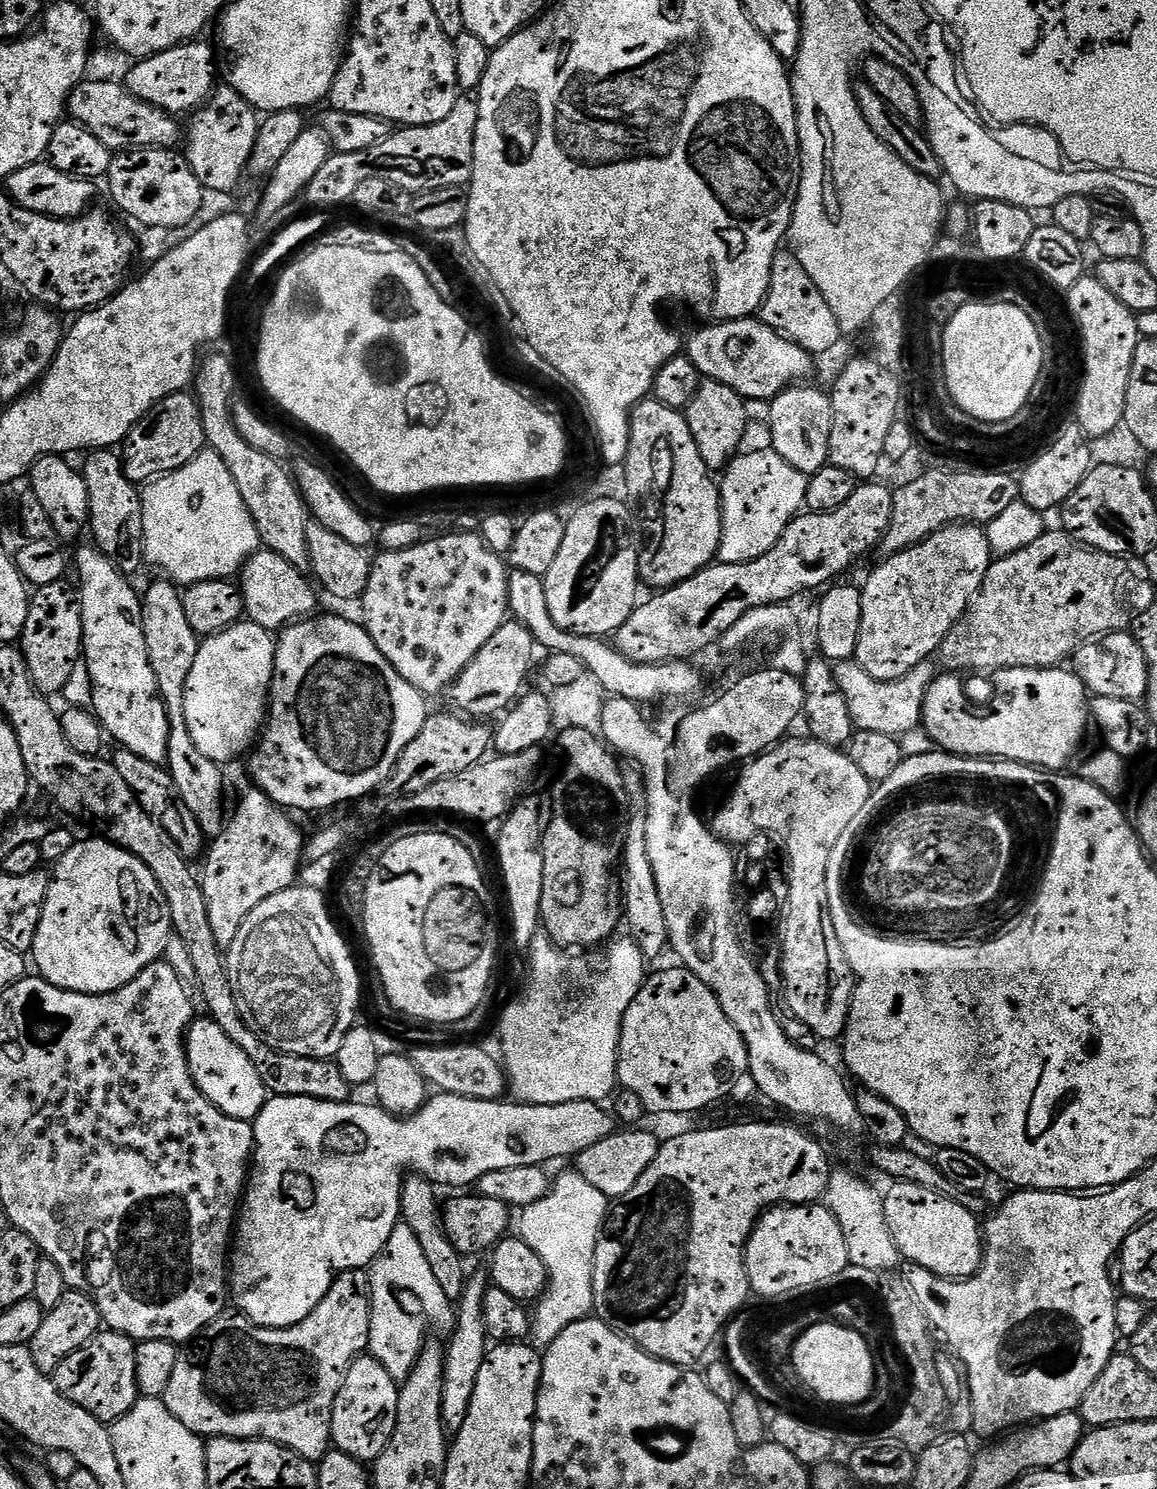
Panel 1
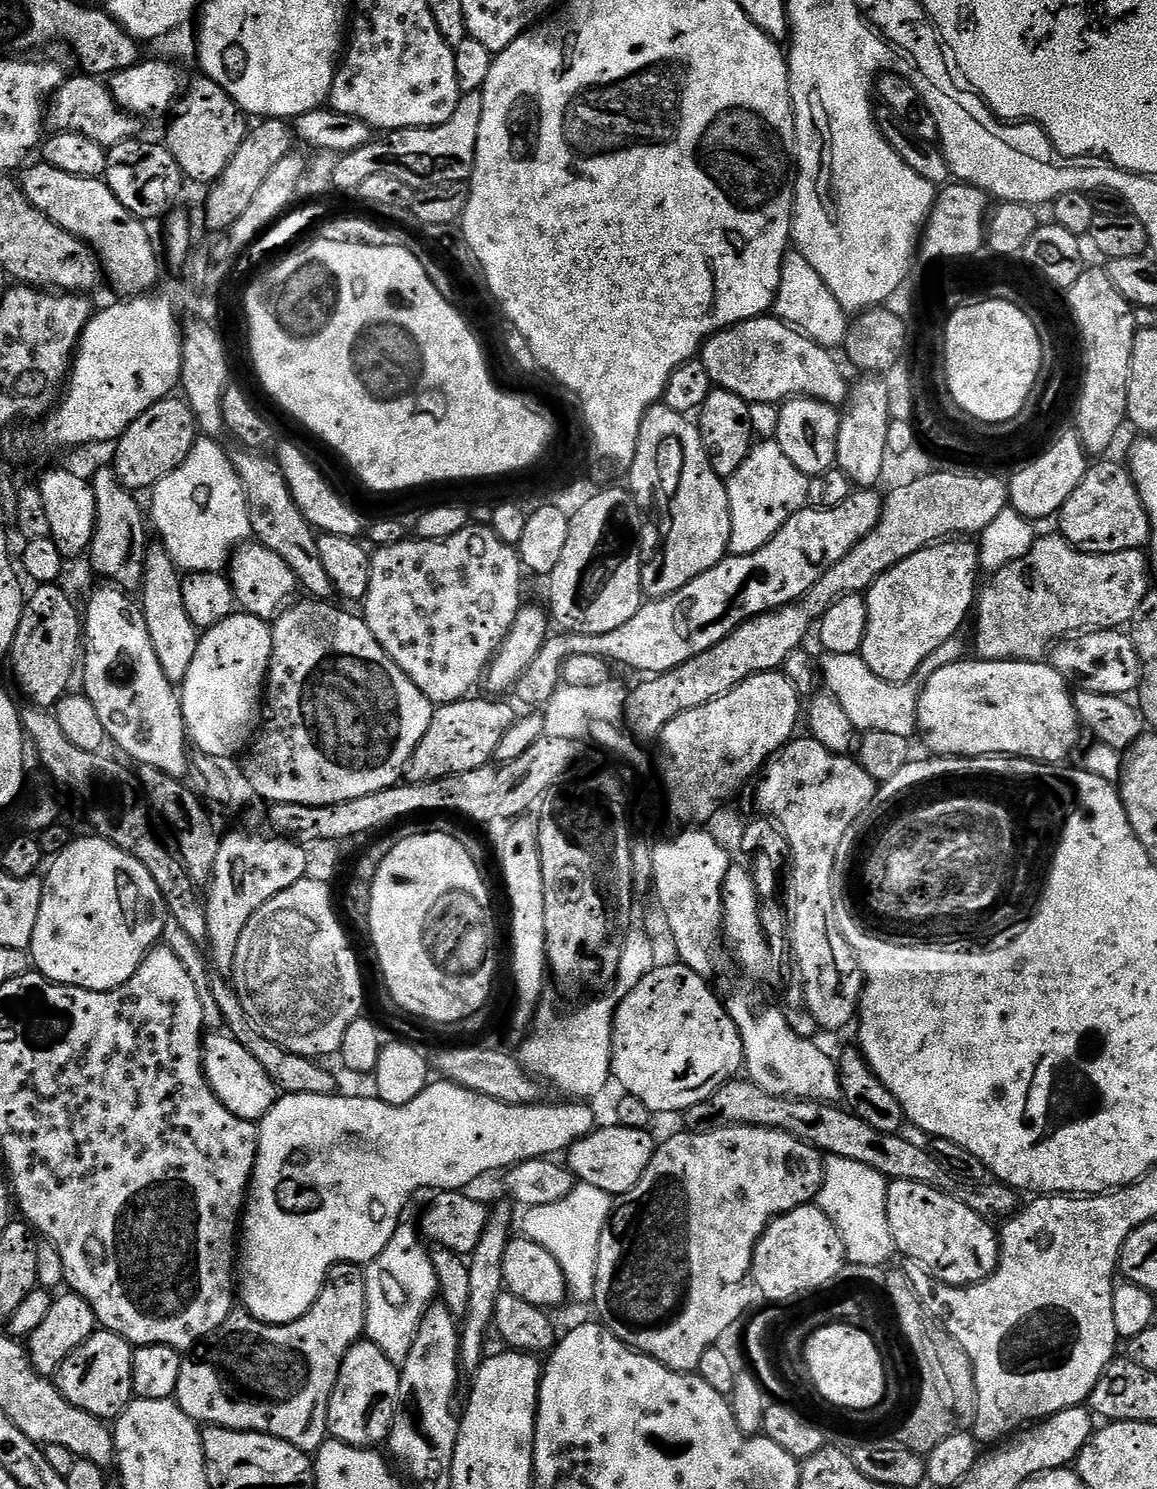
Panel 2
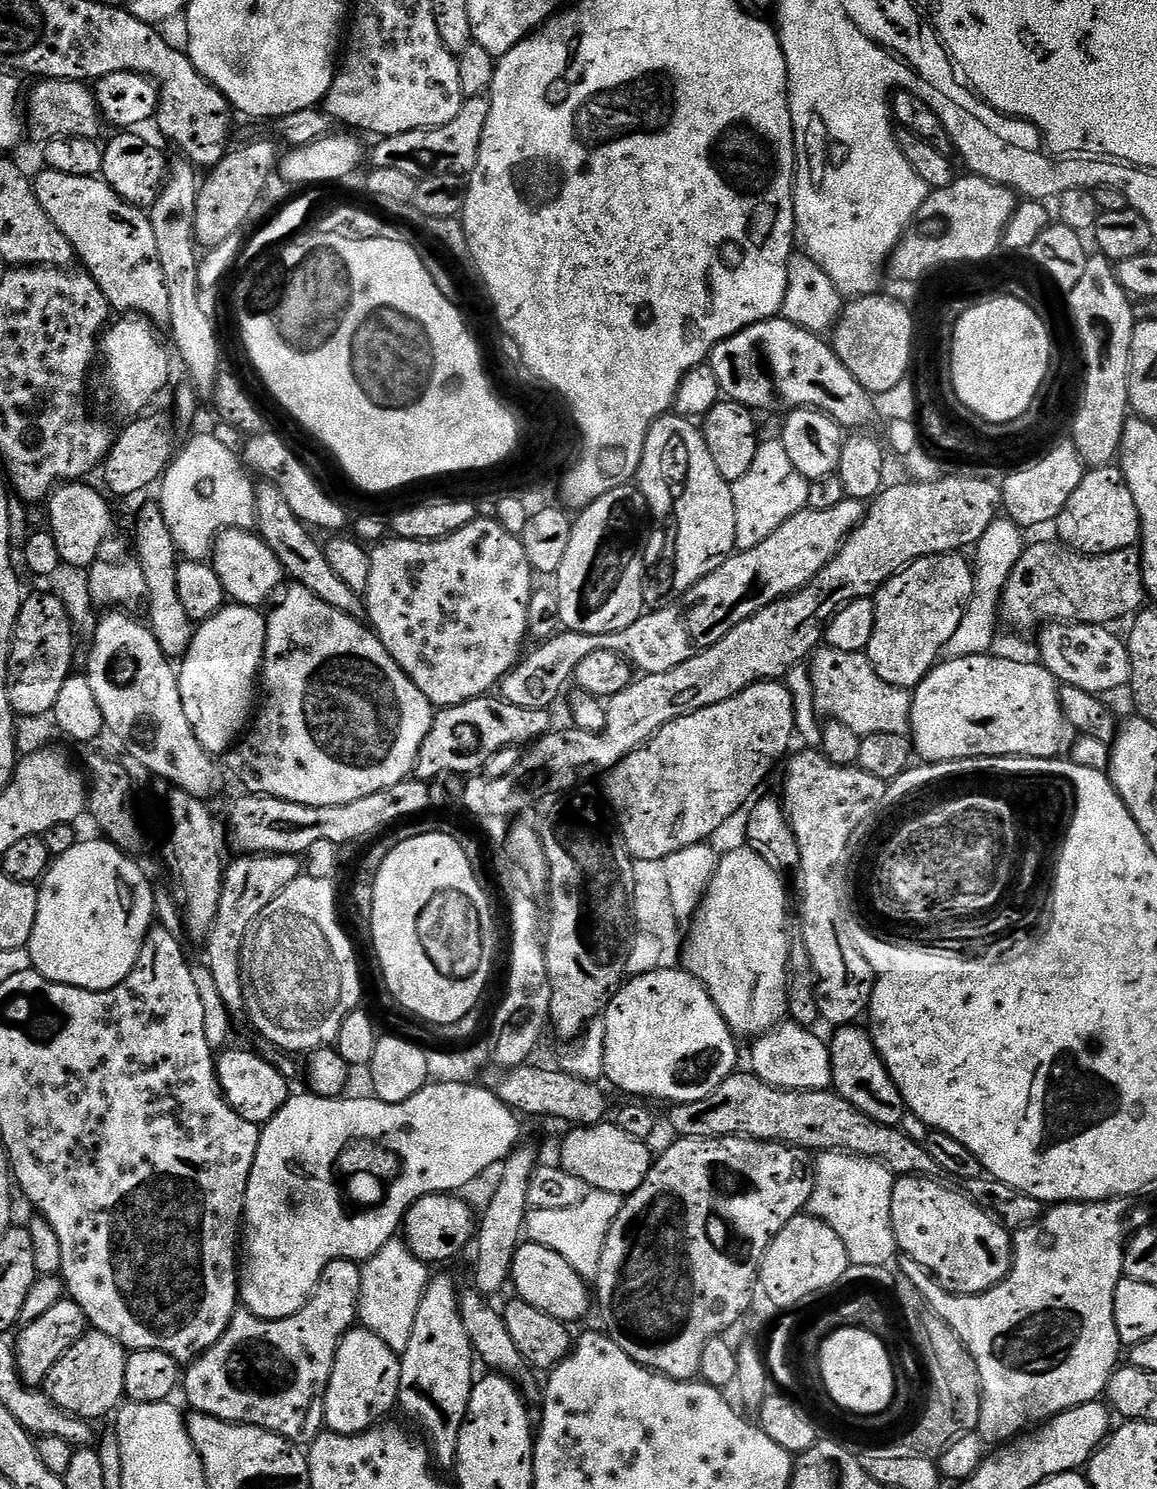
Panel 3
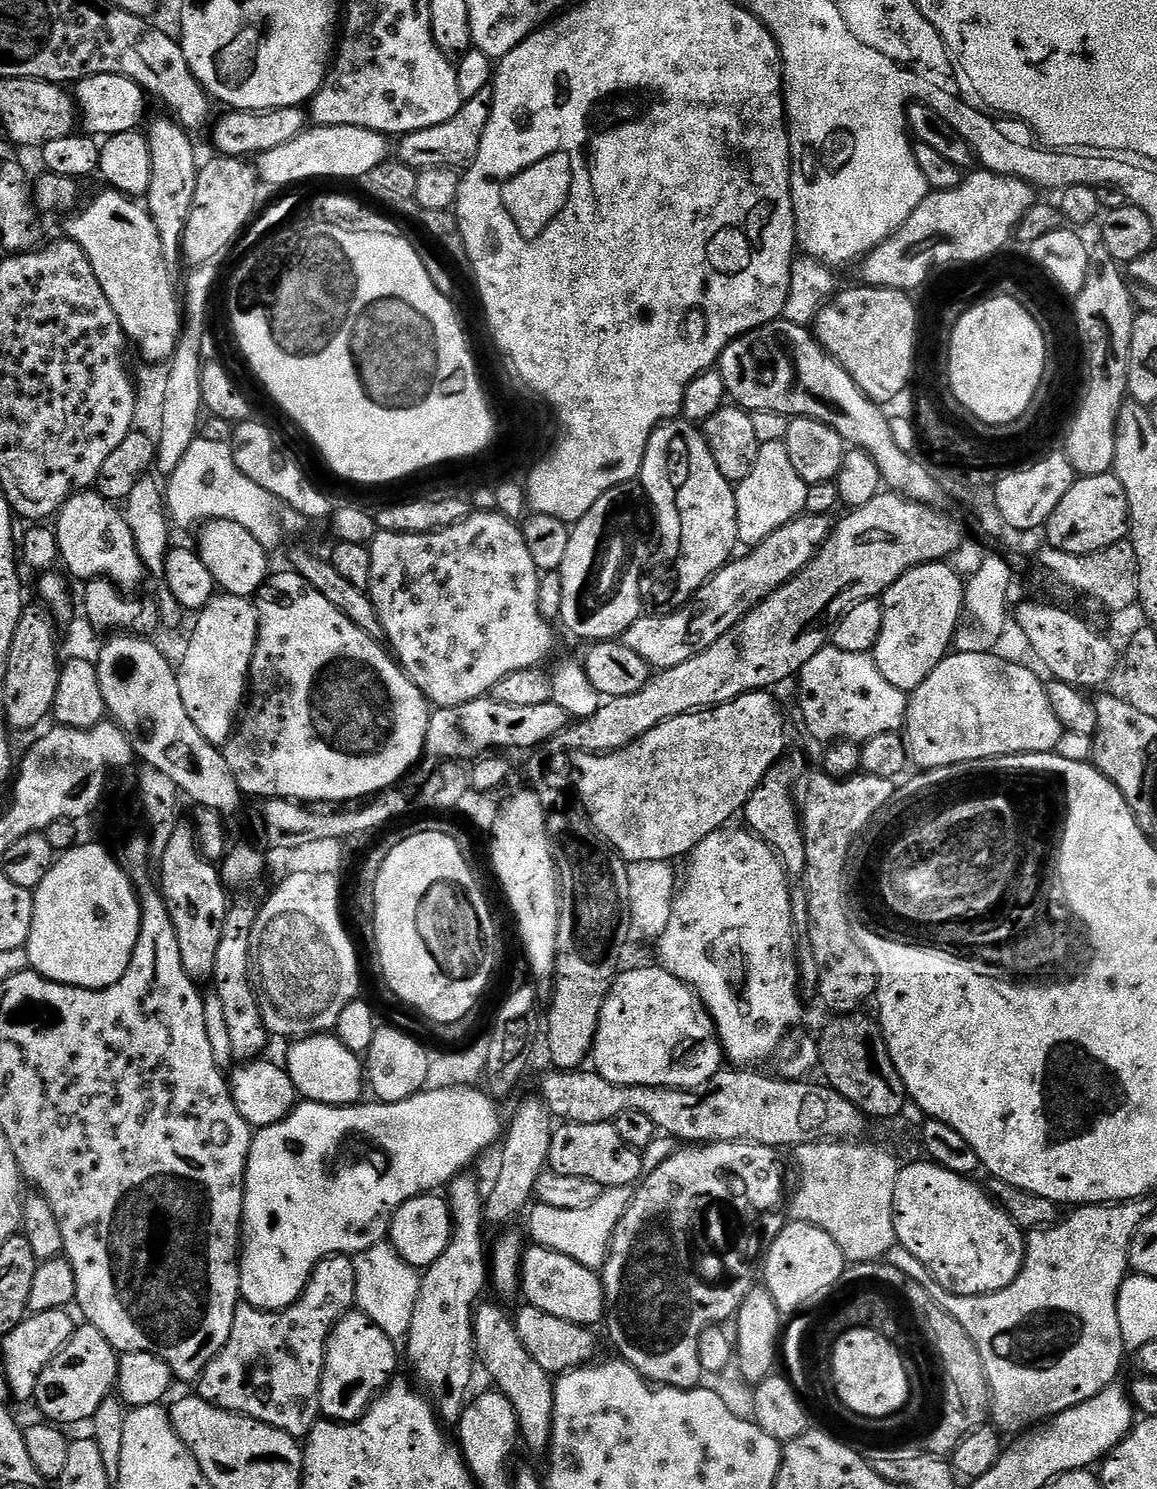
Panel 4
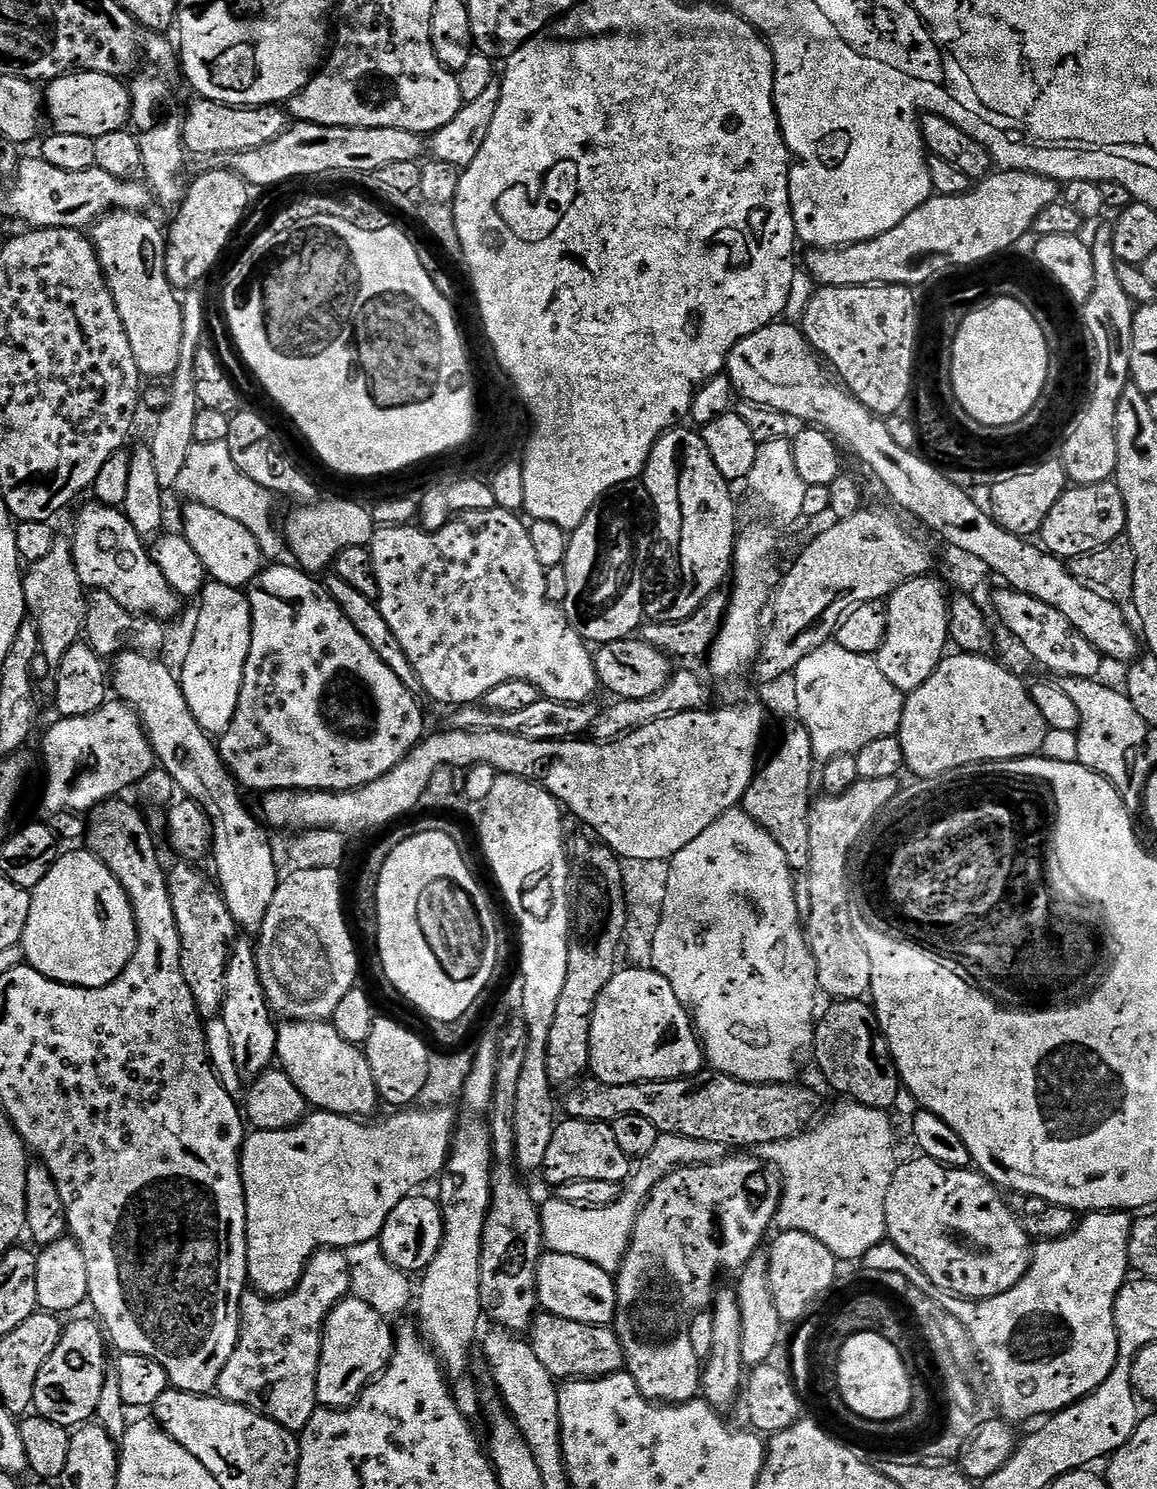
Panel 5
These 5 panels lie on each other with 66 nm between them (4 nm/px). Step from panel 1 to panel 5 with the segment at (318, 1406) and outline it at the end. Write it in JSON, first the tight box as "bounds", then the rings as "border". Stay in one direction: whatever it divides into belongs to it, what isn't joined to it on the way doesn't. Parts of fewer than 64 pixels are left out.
{"bounds":[216,1248,351,1434],"border":[[[321,1248],[315,1252],[310,1259],[306,1270],[302,1274],[302,1278],[298,1282],[296,1288],[292,1292],[288,1292],[285,1296],[269,1298],[260,1295],[255,1290],[245,1291],[244,1297],[240,1299],[240,1337],[234,1346],[234,1354],[230,1354],[230,1362],[226,1362],[226,1366],[222,1370],[222,1374],[216,1380],[216,1392],[220,1399],[229,1400],[235,1404],[246,1406],[250,1410],[254,1410],[258,1414],[262,1414],[266,1418],[270,1418],[274,1422],[278,1422],[285,1430],[293,1434],[303,1432],[306,1422],[310,1422],[310,1418],[317,1410],[316,1403],[316,1383],[318,1382],[318,1366],[320,1365],[320,1351],[322,1350],[322,1334],[324,1333],[324,1323],[330,1314],[330,1310],[334,1310],[334,1306],[343,1300],[345,1296],[351,1293],[350,1286],[350,1270],[348,1269],[348,1257],[341,1249],[338,1248]]]}

